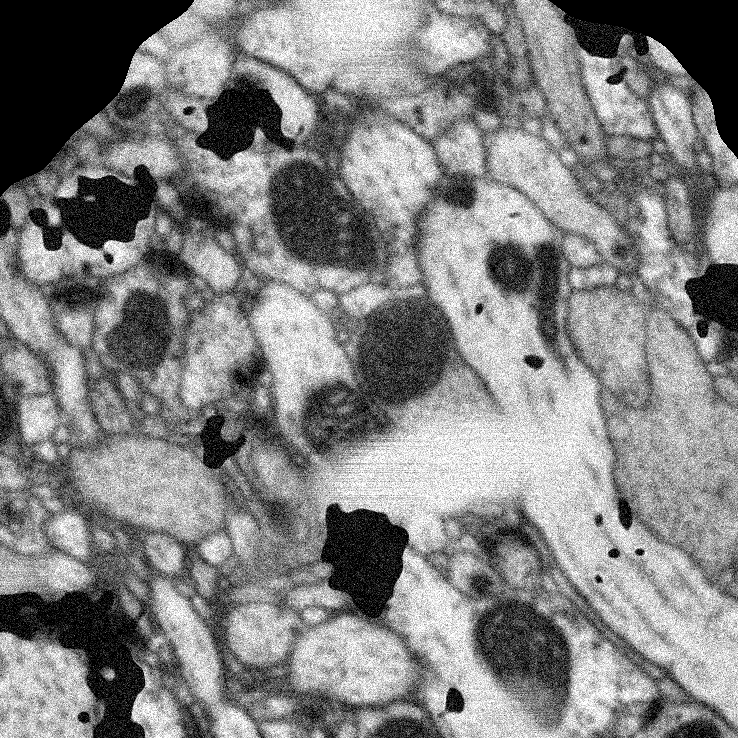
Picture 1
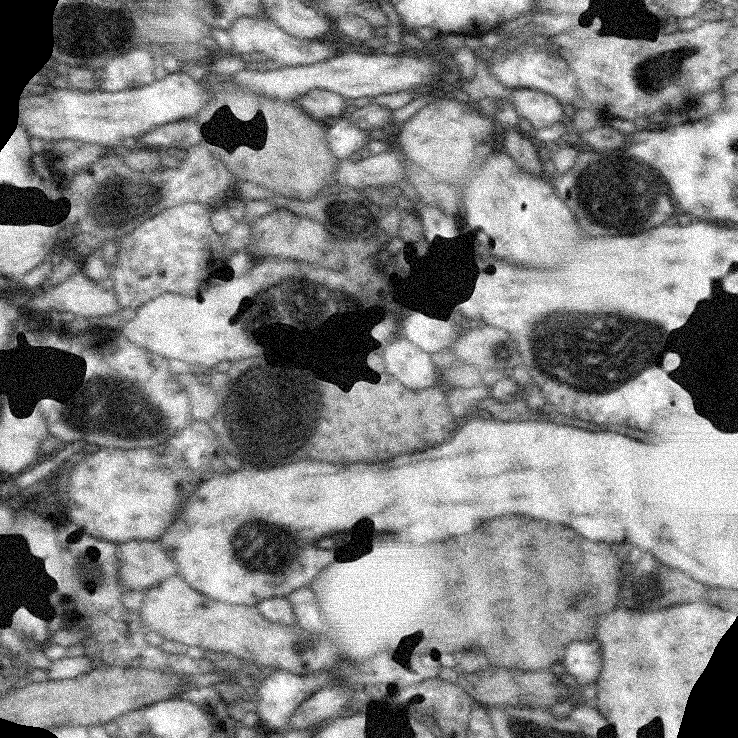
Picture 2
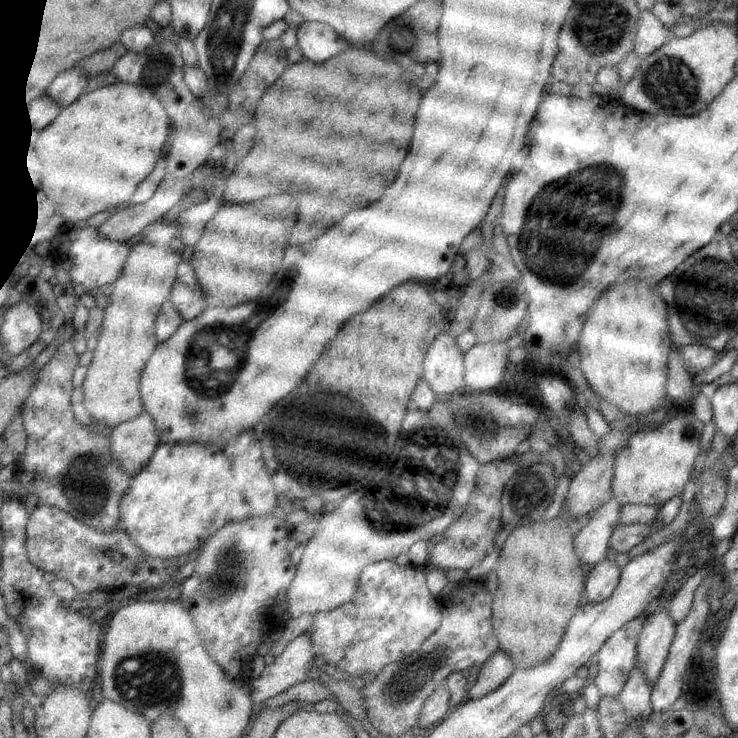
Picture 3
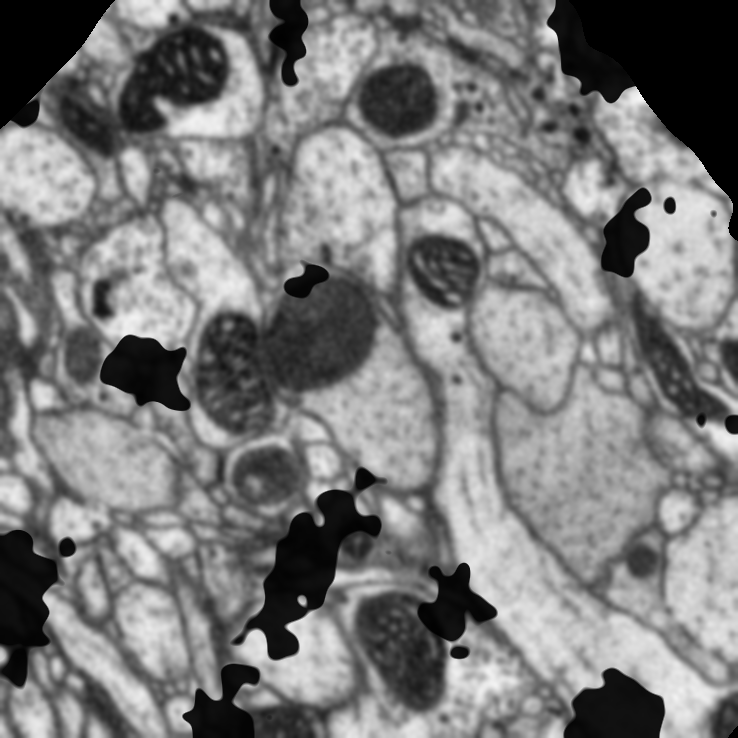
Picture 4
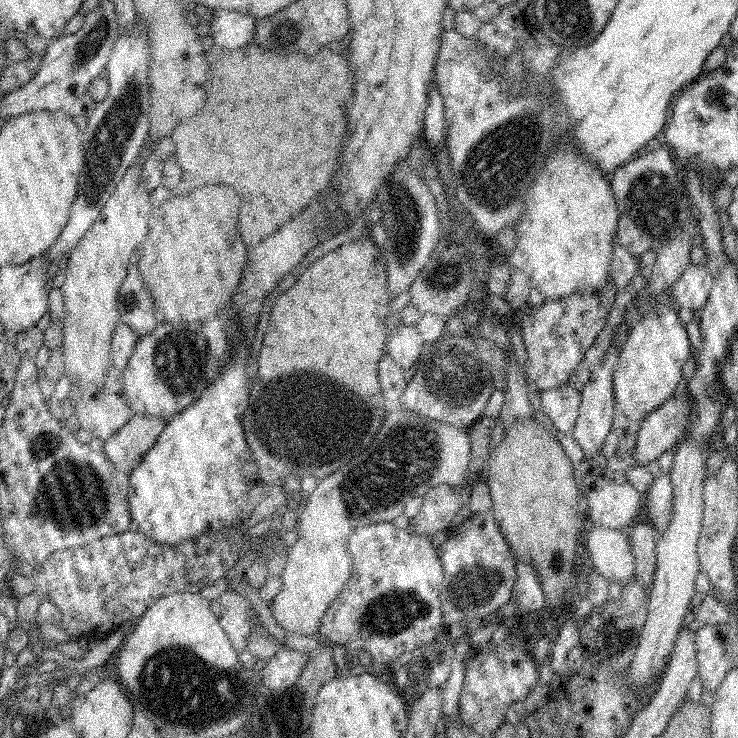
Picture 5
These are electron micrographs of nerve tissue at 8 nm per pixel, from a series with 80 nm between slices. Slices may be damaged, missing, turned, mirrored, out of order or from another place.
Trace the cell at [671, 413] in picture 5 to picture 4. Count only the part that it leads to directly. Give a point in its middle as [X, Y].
[95, 595]

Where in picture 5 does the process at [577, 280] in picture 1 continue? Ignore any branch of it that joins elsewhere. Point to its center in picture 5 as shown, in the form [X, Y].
[135, 306]

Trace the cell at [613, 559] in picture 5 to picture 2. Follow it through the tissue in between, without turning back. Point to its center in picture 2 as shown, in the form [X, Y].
[249, 34]

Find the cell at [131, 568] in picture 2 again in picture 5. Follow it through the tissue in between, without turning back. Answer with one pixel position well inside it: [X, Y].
[127, 448]

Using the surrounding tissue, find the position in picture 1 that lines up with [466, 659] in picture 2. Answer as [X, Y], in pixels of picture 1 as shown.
[718, 381]

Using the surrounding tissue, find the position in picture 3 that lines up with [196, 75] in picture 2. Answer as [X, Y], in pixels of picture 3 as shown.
[548, 703]

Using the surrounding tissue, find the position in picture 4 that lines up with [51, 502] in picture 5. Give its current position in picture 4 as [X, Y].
[411, 80]

